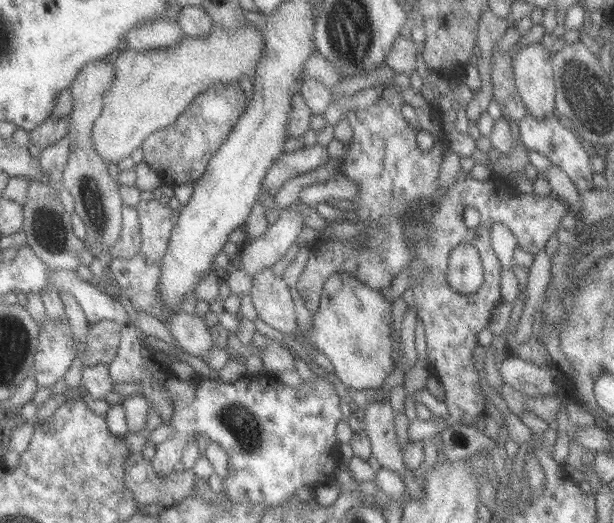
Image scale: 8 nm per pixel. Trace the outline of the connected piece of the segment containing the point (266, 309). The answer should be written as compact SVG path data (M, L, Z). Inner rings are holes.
M271 267L260 269L251 278L249 295L257 319L283 335L294 334L298 327L288 286L273 275Z

